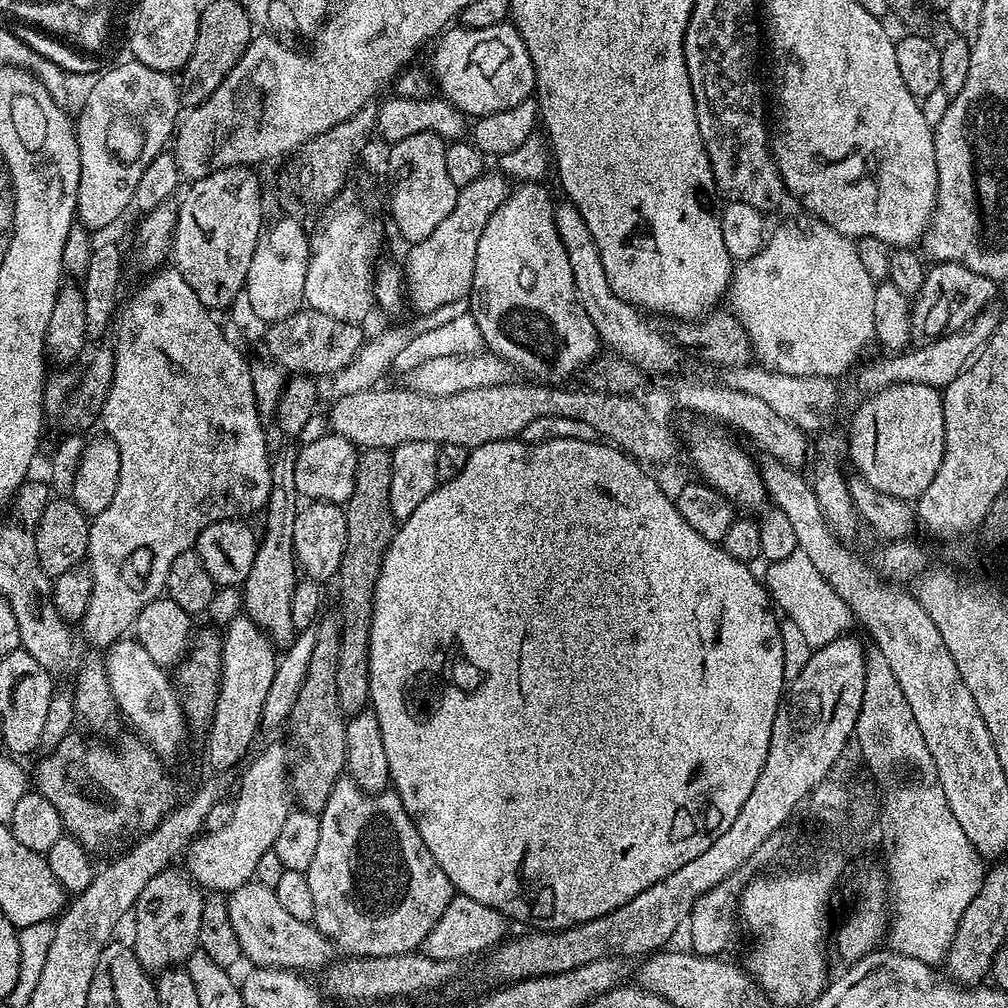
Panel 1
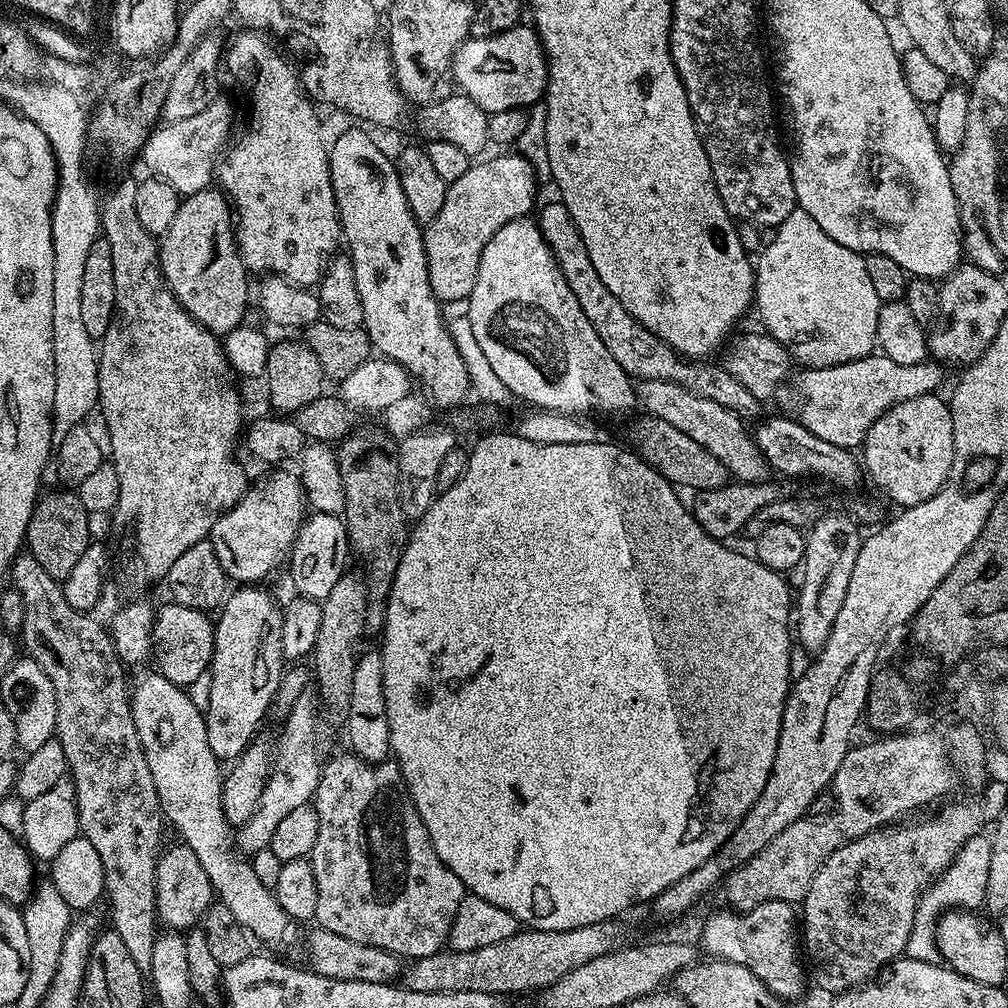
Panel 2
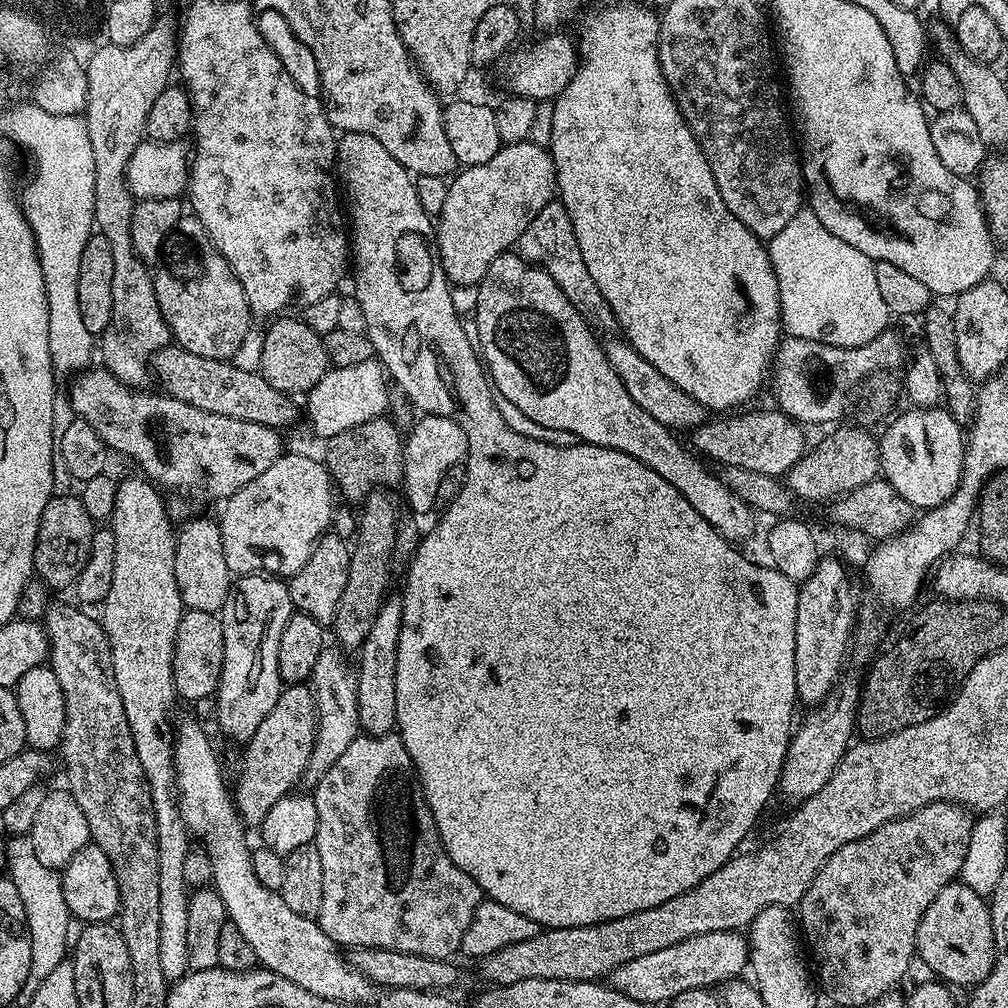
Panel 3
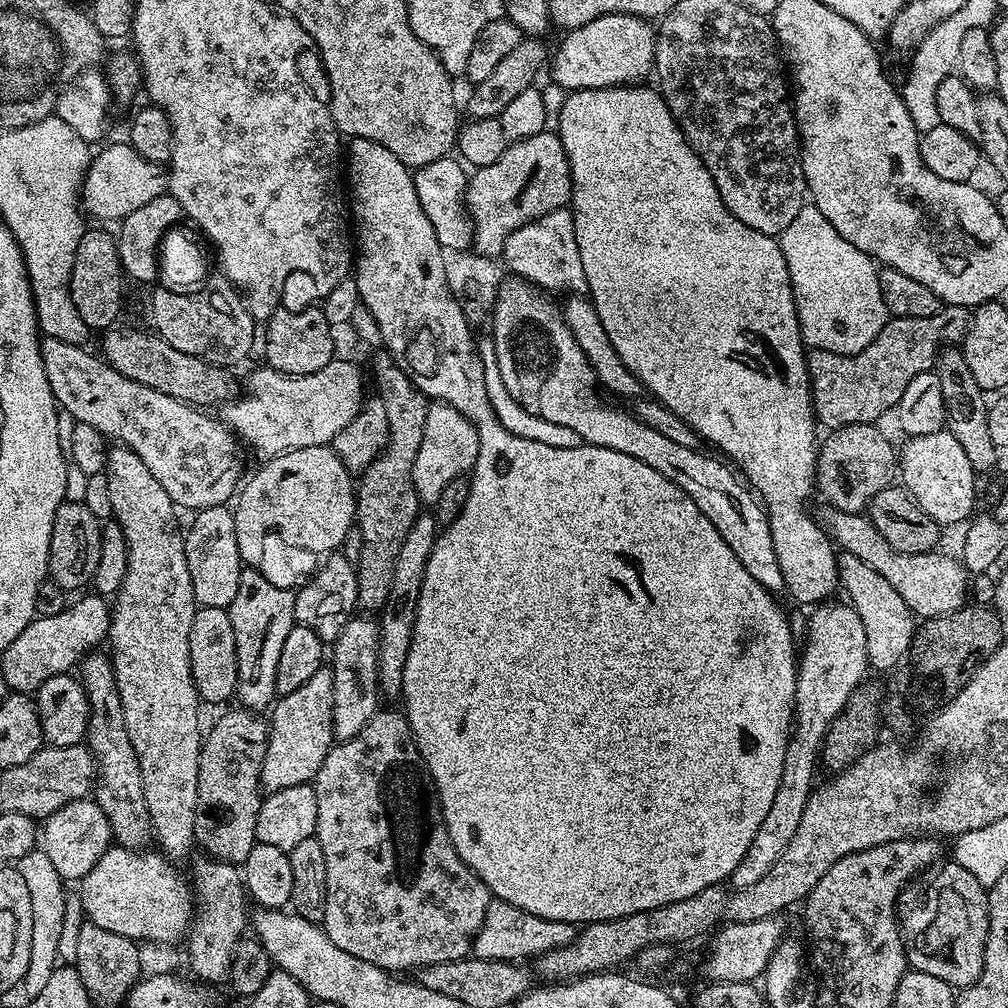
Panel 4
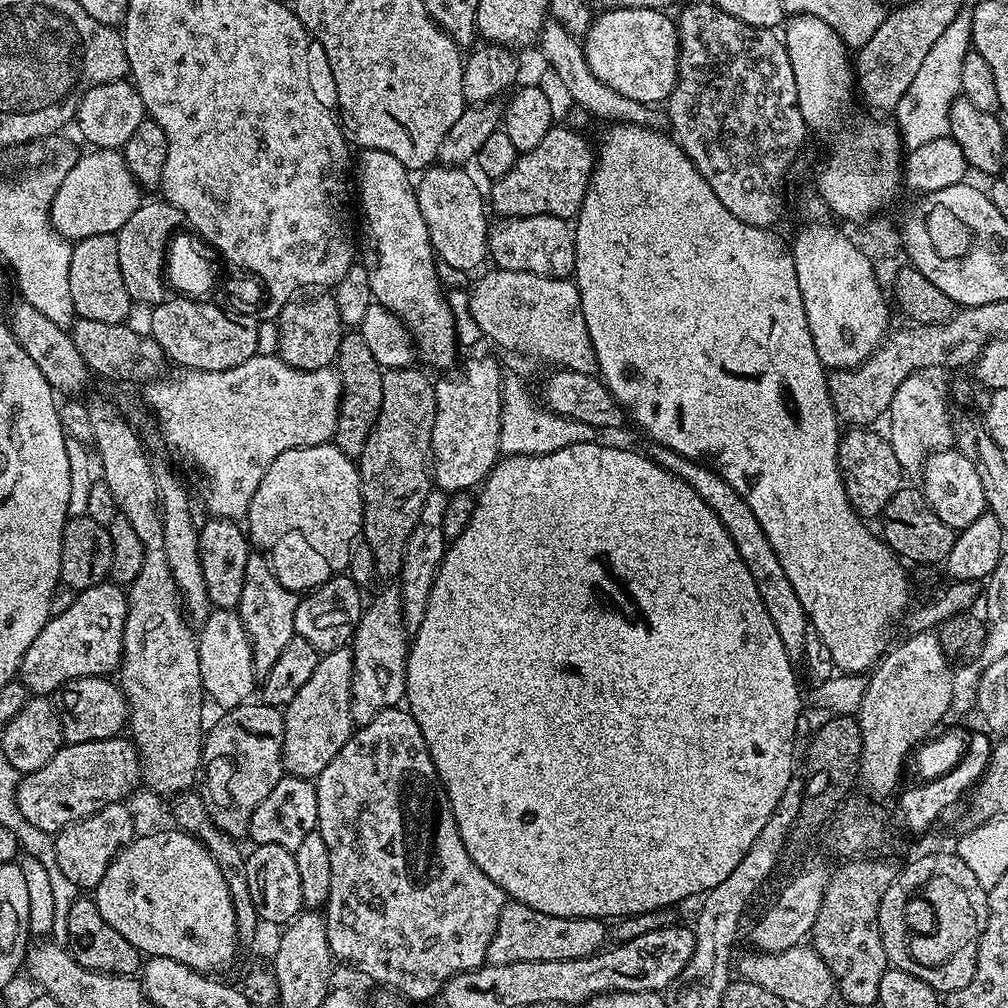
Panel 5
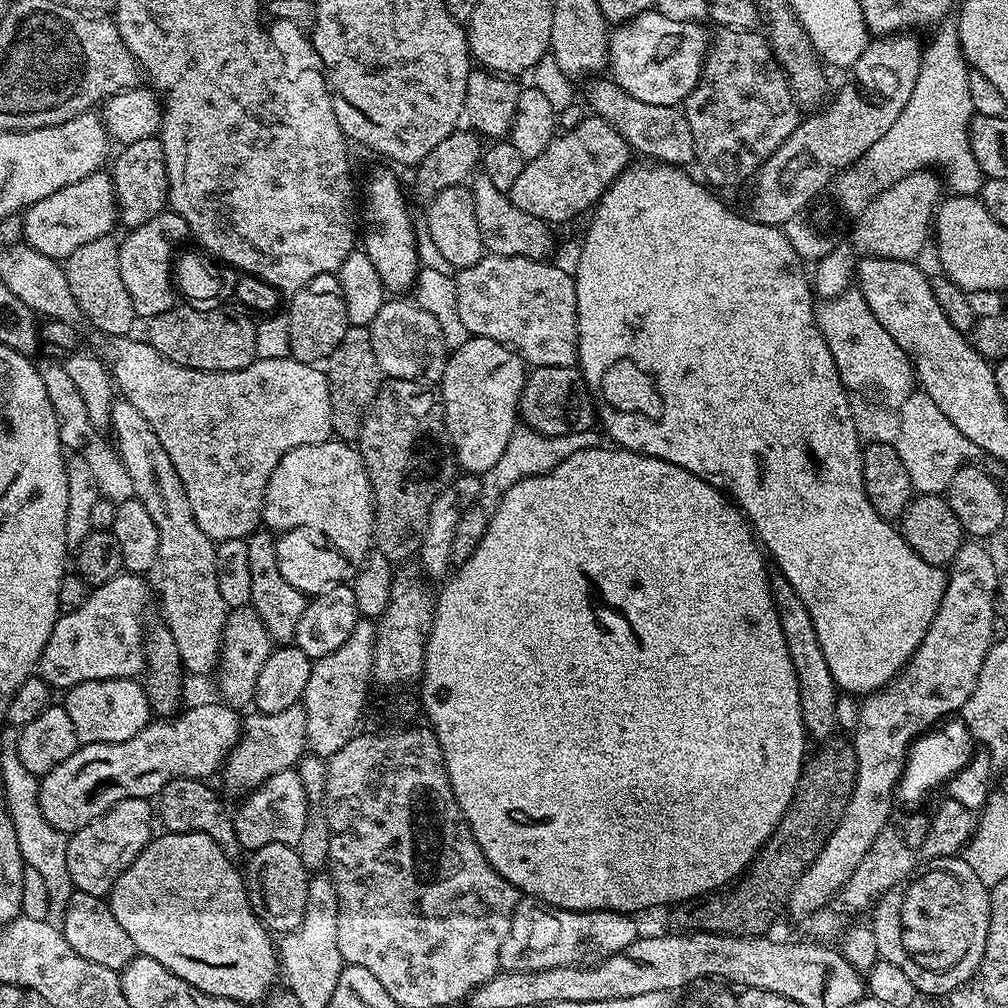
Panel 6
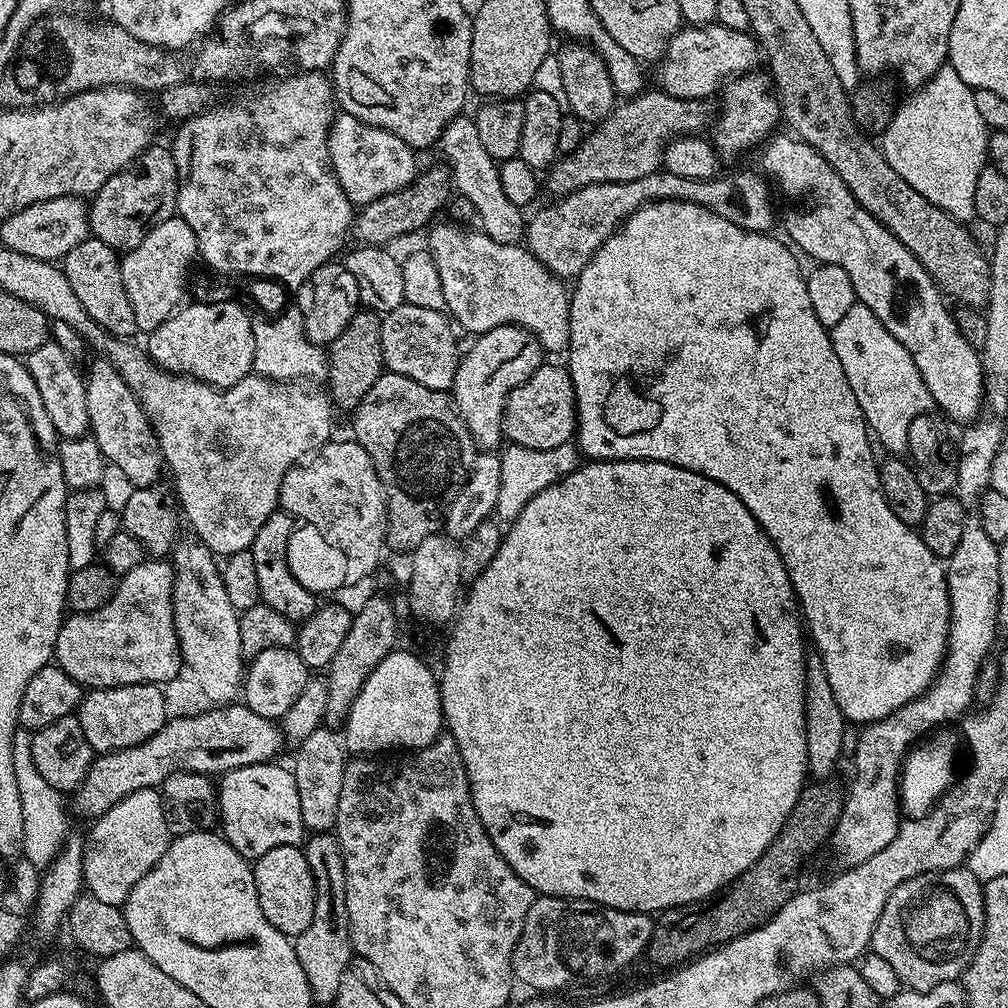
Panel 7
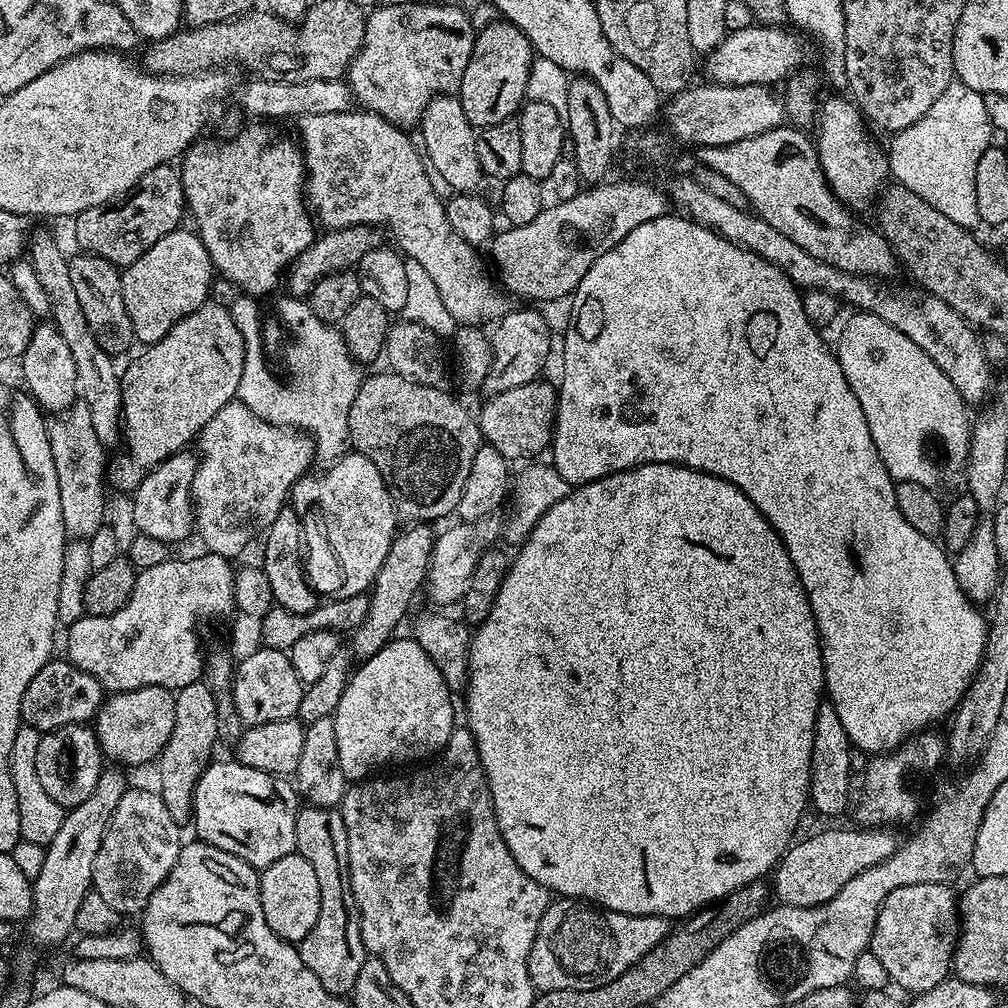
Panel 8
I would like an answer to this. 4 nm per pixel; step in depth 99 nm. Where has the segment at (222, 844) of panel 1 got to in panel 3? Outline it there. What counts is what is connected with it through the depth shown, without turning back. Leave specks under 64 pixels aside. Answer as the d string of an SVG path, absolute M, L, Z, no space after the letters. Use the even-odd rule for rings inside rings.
M326 646L322 654L318 654L318 662L314 662L314 670L310 677L310 687L316 694L316 745L308 759L308 769L303 779L309 780L309 785L315 786L342 758L346 746L354 742L354 738L361 735L358 722L358 698L356 697L356 669L353 661L348 661L345 653L336 646Z

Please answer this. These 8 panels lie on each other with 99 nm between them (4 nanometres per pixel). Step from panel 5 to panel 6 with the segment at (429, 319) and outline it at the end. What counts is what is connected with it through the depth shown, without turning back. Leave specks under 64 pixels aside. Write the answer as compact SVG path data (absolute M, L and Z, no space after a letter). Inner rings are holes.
M380 169L368 180L362 196L362 250L374 262L378 276L382 278L385 289L400 294L403 288L411 289L422 267L420 256L416 253L416 232L408 217L408 204L400 189L400 180L392 172Z

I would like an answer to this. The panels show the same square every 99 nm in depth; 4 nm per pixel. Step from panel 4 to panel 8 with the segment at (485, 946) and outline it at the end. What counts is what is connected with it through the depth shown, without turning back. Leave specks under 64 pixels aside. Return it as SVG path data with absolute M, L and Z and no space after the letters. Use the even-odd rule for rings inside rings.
M553 899L542 916L534 946L530 950L528 969L532 985L536 987L537 993L550 990L594 990L598 986L606 986L606 982L614 982L618 974L630 970L630 966L634 966L642 954L650 954L658 942L668 937L669 931L669 921L662 916L631 916L583 900Z

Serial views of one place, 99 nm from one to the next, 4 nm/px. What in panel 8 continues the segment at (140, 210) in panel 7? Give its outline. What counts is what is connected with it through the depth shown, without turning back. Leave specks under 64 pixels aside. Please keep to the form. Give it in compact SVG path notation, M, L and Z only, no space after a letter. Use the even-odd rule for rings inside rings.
M166 163L142 174L122 202L109 202L82 210L74 218L76 240L87 255L106 258L106 262L123 270L138 262L138 258L142 258L158 238L166 238L166 234L181 227L183 216L186 216L186 205L180 174L171 163Z

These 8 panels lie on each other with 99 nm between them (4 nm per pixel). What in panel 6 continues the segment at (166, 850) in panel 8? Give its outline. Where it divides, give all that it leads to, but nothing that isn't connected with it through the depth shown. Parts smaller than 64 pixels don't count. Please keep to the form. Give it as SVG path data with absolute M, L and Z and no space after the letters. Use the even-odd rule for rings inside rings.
M142 798L119 800L106 814L94 818L94 822L68 836L66 866L70 870L75 891L107 897L116 879L132 865L134 858L138 858L138 854L142 854L142 850L154 838L154 808L150 805L148 800Z

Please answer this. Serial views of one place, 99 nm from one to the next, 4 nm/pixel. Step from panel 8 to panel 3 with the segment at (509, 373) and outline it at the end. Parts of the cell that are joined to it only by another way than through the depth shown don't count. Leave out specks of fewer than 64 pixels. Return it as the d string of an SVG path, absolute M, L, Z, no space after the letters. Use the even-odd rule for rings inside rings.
M424 414L421 420L406 432L404 440L404 479L402 489L413 513L428 512L437 507L438 482L450 466L461 463L468 455L468 443L462 426L450 416Z

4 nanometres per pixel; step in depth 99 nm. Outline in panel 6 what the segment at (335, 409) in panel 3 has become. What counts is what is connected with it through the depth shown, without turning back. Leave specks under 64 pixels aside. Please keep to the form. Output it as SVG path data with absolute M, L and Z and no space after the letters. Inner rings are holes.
M131 335L104 336L102 359L108 365L119 395L135 406L138 414L150 422L158 434L194 510L194 522L213 542L244 540L261 527L260 508L265 507L263 489L268 486L274 466L282 454L298 446L317 444L332 436L330 422L330 386L323 367L291 358L255 359L245 368L233 372L203 372L187 368L166 358L147 339L132 340Z

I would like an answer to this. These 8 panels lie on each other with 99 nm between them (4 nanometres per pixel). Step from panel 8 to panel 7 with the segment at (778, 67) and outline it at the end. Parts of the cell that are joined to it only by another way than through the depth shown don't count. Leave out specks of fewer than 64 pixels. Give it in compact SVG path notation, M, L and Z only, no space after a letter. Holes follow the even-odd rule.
M701 24L699 26L684 26L679 32L673 34L668 40L666 55L659 61L660 84L659 87L669 92L674 98L683 100L704 100L708 95L719 93L722 85L729 78L740 76L744 72L759 69L762 64L762 53L760 45L757 44L755 36L751 31L739 32L730 30L726 26L717 24Z

